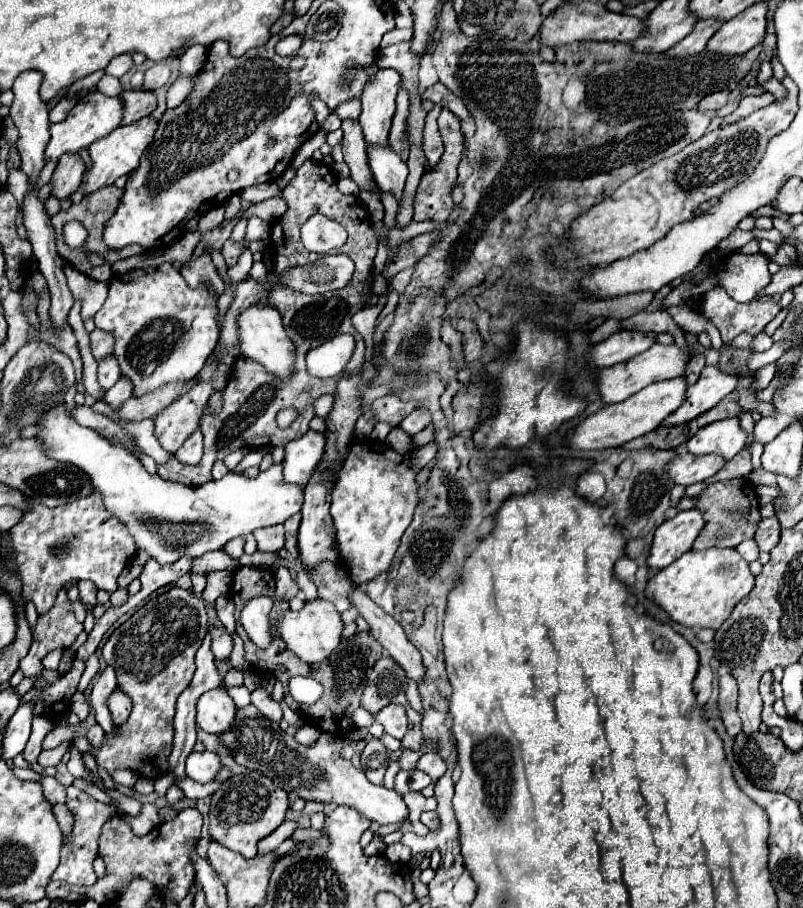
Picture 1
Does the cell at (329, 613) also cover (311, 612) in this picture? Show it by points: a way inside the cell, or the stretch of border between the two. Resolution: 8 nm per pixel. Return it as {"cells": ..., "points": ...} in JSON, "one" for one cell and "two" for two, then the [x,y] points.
{"cells":"one","points":[[320,612]]}

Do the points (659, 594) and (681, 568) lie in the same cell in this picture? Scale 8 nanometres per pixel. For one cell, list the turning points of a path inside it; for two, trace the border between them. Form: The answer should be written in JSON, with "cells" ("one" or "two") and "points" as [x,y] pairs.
{"cells":"one","points":[[661,597],[679,592]]}

